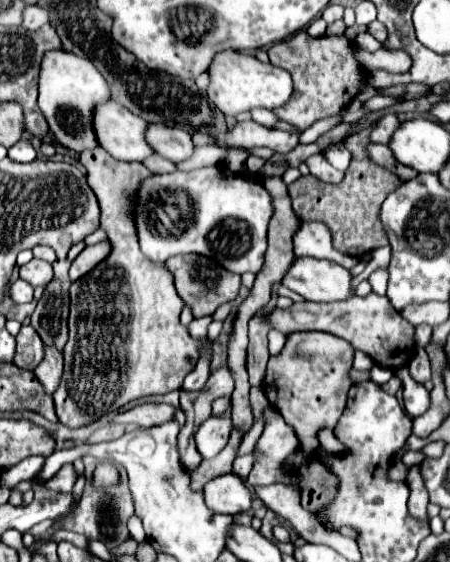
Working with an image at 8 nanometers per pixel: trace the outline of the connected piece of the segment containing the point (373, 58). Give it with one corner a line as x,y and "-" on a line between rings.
359,49
359,59
367,65
367,71
383,69
387,73
407,73
411,69
411,57
403,49
377,49
375,53

